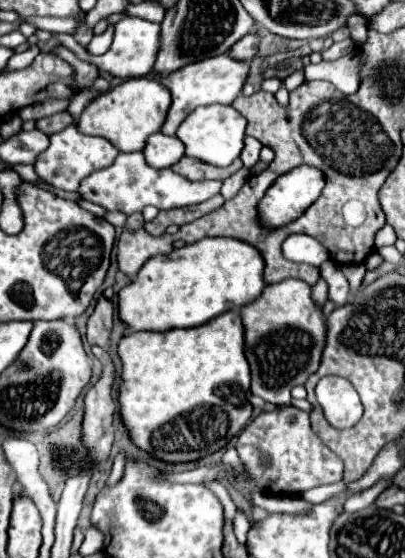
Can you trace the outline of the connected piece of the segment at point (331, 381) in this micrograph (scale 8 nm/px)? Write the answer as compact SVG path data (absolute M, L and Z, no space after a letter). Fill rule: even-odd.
M343 377L319 379L315 395L325 413L325 419L335 429L351 429L363 417L359 395L353 385Z

